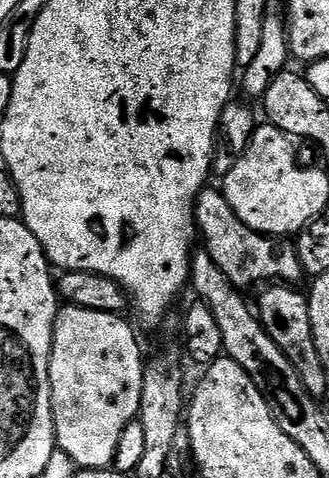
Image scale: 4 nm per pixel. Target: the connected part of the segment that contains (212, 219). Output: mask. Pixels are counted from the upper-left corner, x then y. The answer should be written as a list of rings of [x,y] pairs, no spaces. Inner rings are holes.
[[[218,187],[204,188],[195,199],[195,227],[201,244],[203,240],[202,247],[213,258],[213,262],[221,266],[225,278],[229,278],[235,288],[248,290],[254,284],[263,286],[268,282],[299,282],[295,280],[304,279],[298,247],[286,239],[263,236],[245,226]]]

